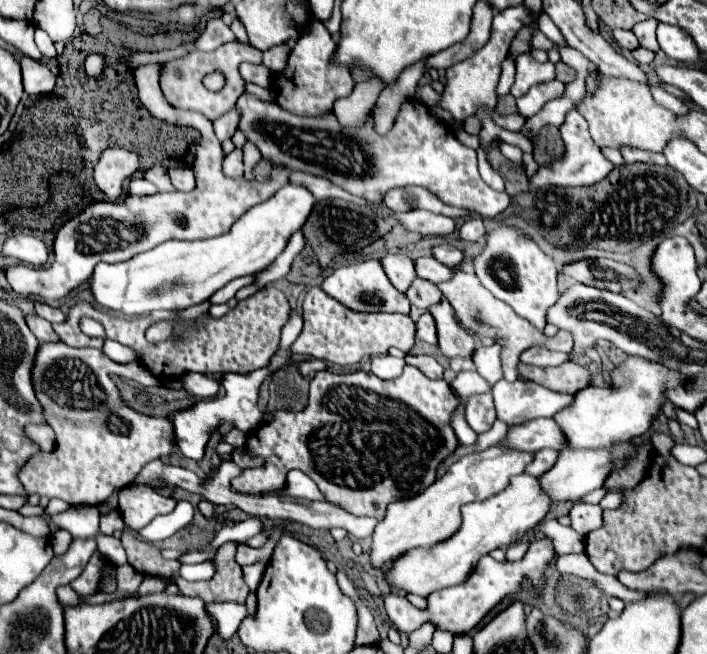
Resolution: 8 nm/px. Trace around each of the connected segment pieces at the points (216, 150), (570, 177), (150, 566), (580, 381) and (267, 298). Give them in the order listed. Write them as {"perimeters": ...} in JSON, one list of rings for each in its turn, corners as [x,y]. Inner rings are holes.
{"perimeters":[[[[147,64],[135,68],[135,84],[139,88],[141,104],[155,116],[165,122],[184,127],[197,128],[201,132],[201,144],[195,152],[195,188],[191,192],[173,192],[173,194],[153,194],[153,196],[129,196],[125,202],[95,202],[85,212],[63,224],[55,236],[53,252],[55,260],[51,268],[29,268],[23,264],[15,264],[5,270],[11,290],[23,296],[35,294],[39,298],[63,298],[73,288],[83,284],[91,274],[95,264],[103,262],[123,262],[139,252],[147,252],[169,238],[181,240],[199,240],[199,238],[215,238],[219,234],[229,232],[233,222],[241,218],[251,206],[265,202],[273,192],[289,182],[291,170],[279,164],[273,164],[273,170],[267,180],[245,180],[229,178],[223,174],[223,158],[225,152],[213,132],[211,120],[207,120],[199,112],[173,108],[161,88],[159,76],[165,64]]],[[[569,110],[565,116],[565,122],[559,126],[563,144],[565,144],[565,156],[552,162],[549,166],[539,166],[537,174],[531,178],[533,188],[549,188],[551,186],[591,186],[601,182],[611,170],[613,164],[601,154],[601,148],[593,142],[587,130],[587,120],[581,118],[577,110]]],[[[125,528],[123,536],[121,536],[123,548],[127,552],[127,562],[143,574],[177,574],[179,570],[179,562],[177,560],[165,560],[159,552],[159,548],[155,548],[153,544],[147,544],[143,540],[135,540],[131,530]]],[[[563,362],[561,366],[555,366],[555,368],[519,364],[519,374],[549,390],[557,390],[565,394],[575,394],[591,384],[591,374],[575,362]]],[[[265,286],[255,296],[237,302],[237,306],[231,308],[221,318],[211,318],[209,314],[201,314],[197,320],[189,320],[189,322],[177,318],[175,310],[151,312],[149,316],[139,316],[139,318],[119,318],[119,316],[111,316],[111,314],[95,308],[89,302],[77,302],[69,308],[65,322],[53,324],[53,330],[63,344],[73,346],[73,348],[85,348],[85,346],[103,348],[105,338],[117,340],[117,342],[129,346],[131,350],[135,350],[139,356],[139,362],[145,368],[149,368],[154,376],[161,376],[161,381],[166,381],[166,379],[171,380],[171,364],[175,364],[175,376],[173,378],[179,378],[185,372],[249,374],[253,370],[269,366],[273,354],[279,350],[281,328],[287,322],[289,312],[290,304],[286,296],[273,286]],[[81,316],[91,316],[91,318],[99,320],[105,326],[105,338],[85,336],[79,330],[79,318]],[[163,320],[173,324],[171,336],[163,342],[147,342],[145,330],[151,324],[163,322]]]]}

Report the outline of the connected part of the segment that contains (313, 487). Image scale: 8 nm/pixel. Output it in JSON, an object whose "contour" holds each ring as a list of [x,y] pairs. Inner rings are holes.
{"contour":[[[291,470],[287,474],[287,486],[283,490],[265,492],[265,494],[291,494],[291,496],[303,498],[303,500],[321,500],[321,502],[325,500],[325,496],[317,488],[317,484],[307,474],[303,474],[299,470]]]}

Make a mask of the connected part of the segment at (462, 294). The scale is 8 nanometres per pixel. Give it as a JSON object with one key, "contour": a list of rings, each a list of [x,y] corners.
{"contour":[[[457,270],[449,282],[439,284],[439,290],[443,292],[445,300],[453,306],[463,328],[477,334],[479,338],[491,338],[495,344],[501,346],[501,364],[503,364],[503,374],[505,374],[507,382],[515,382],[519,378],[517,364],[519,364],[519,356],[523,350],[527,350],[531,346],[541,346],[541,348],[557,350],[557,352],[571,352],[571,348],[573,348],[569,332],[559,330],[555,336],[545,336],[541,330],[531,326],[525,318],[515,314],[515,310],[507,302],[495,298],[489,290],[485,290],[475,274]]]}

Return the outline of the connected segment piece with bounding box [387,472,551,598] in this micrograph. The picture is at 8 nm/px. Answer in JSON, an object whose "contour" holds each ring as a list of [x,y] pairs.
{"contour":[[[521,472],[511,478],[507,488],[503,492],[497,492],[495,496],[483,500],[483,502],[471,502],[461,508],[463,512],[463,524],[451,540],[445,540],[443,544],[437,544],[431,550],[415,550],[407,552],[407,556],[401,556],[395,566],[391,566],[387,580],[393,588],[405,590],[409,594],[417,596],[429,596],[435,590],[455,586],[463,582],[471,570],[477,566],[479,558],[489,554],[495,548],[507,548],[509,544],[519,542],[531,526],[541,522],[551,508],[551,498],[541,488],[541,482],[537,476],[531,476],[527,472]]]}

